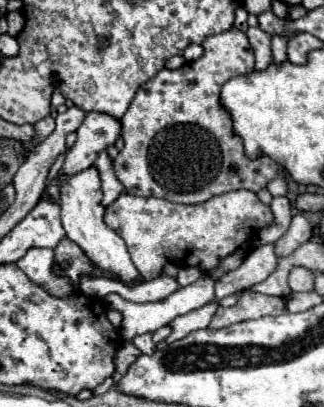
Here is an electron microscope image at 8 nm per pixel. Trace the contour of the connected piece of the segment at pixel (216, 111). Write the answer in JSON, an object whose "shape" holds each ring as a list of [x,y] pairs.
{"shape":[[[232,27],[224,33],[206,37],[202,47],[204,47],[204,55],[200,59],[184,63],[180,69],[174,69],[174,71],[162,69],[158,71],[158,75],[148,79],[136,91],[128,111],[120,119],[124,149],[114,159],[114,169],[126,193],[142,195],[142,197],[160,197],[172,203],[194,205],[234,189],[248,189],[258,193],[274,177],[278,177],[278,165],[270,157],[248,159],[244,155],[242,141],[240,137],[234,135],[232,119],[228,111],[222,109],[220,97],[218,97],[220,87],[228,79],[246,75],[254,69],[254,51],[248,43],[246,33]]]}

